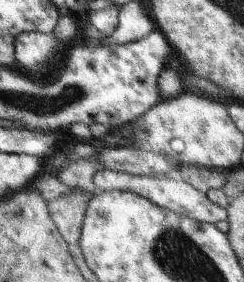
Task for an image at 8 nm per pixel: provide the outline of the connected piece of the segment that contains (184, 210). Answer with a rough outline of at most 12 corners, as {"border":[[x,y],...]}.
{"border":[[108,168],[92,179],[94,194],[131,191],[171,212],[212,225],[224,208],[184,180]]}

